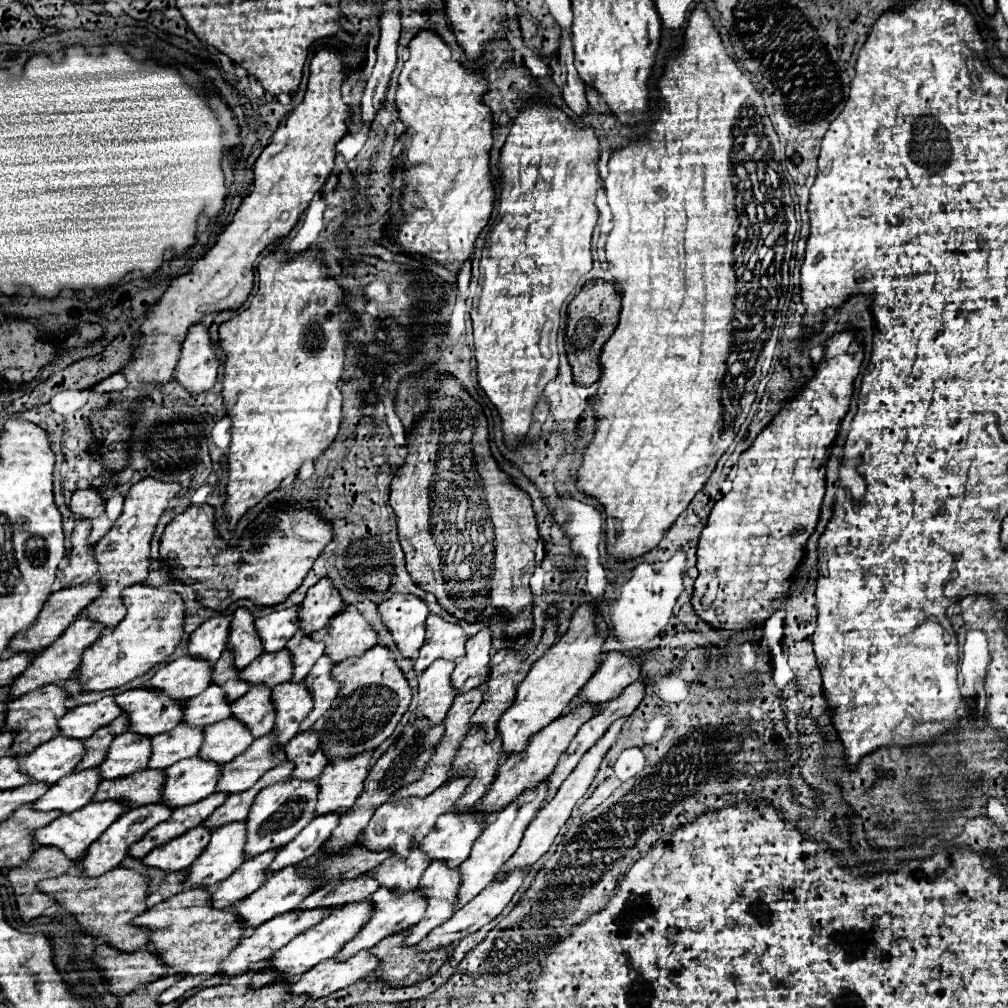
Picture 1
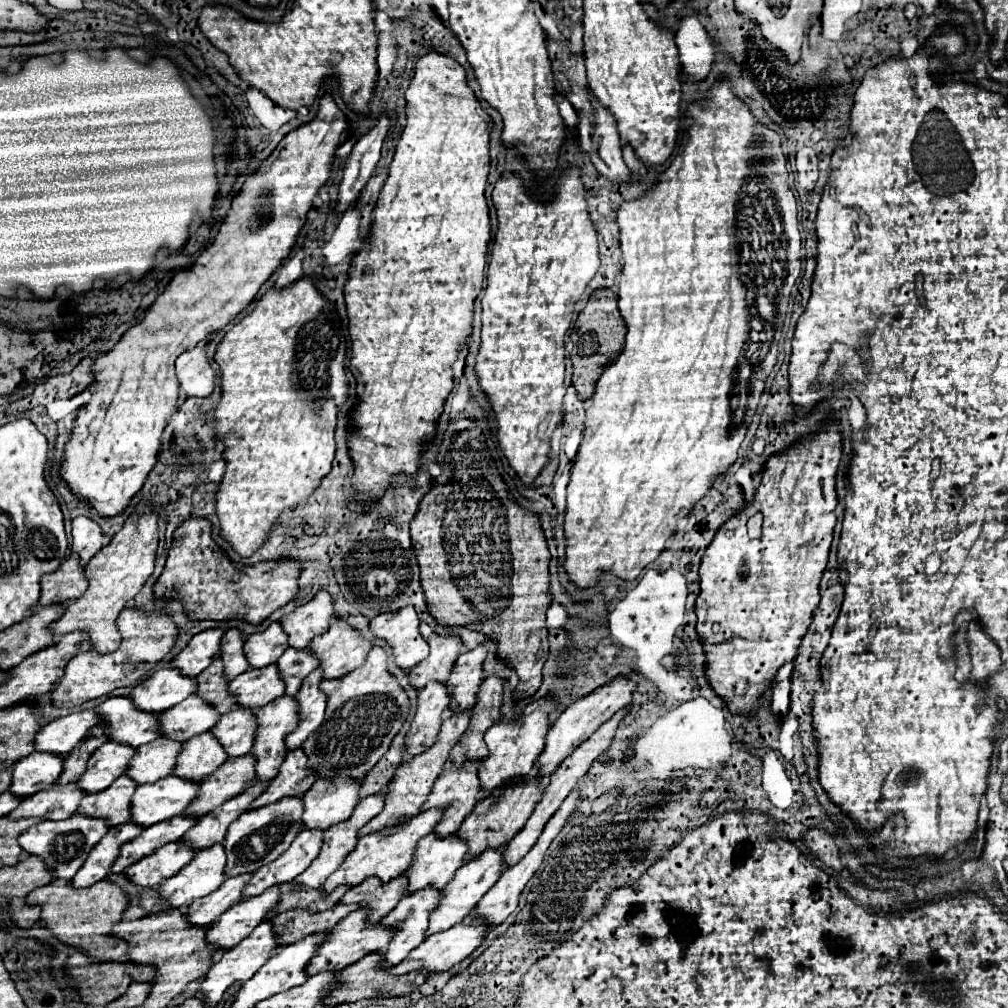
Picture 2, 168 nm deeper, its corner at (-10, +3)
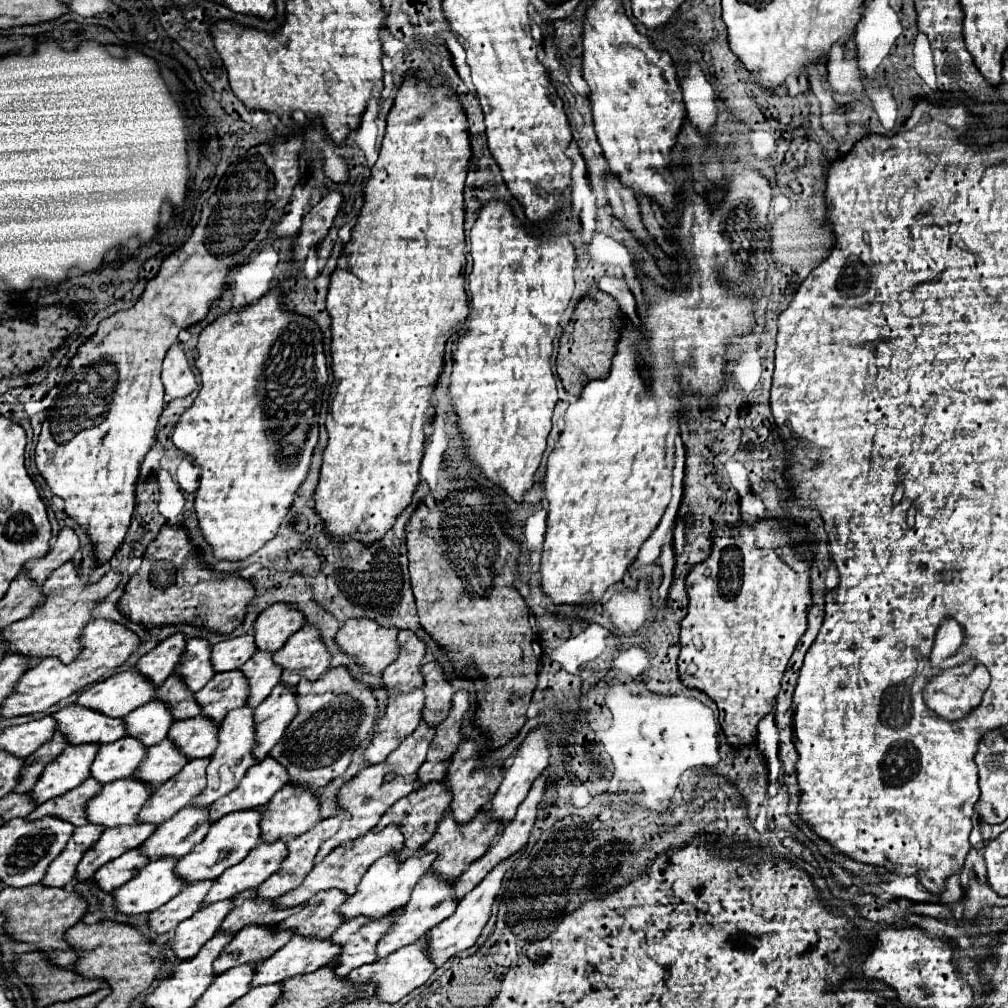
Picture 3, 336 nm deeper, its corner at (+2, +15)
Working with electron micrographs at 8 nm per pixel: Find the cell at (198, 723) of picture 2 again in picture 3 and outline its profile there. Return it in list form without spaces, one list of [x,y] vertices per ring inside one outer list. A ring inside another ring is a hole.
[[[155,699],[141,705],[139,709],[131,711],[123,719],[127,721],[127,735],[139,737],[139,741],[143,741],[147,747],[163,741],[167,737],[171,725],[177,723],[177,719],[171,713],[171,707],[167,703],[155,701]]]

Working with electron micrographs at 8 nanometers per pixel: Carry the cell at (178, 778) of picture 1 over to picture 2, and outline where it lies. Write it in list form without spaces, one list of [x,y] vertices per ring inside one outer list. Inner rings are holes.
[[[175,775],[139,785],[131,797],[131,823],[151,827],[183,813],[183,809],[193,801],[197,789],[199,783],[183,781]]]

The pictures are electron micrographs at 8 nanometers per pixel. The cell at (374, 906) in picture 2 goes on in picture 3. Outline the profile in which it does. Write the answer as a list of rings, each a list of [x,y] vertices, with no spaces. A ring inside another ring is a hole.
[[[327,889],[317,893],[307,901],[307,905],[297,913],[281,921],[279,929],[295,929],[301,935],[313,935],[313,937],[329,937],[335,933],[335,929],[343,923],[343,915],[339,913],[339,907],[347,901],[347,893],[341,893],[339,889]]]

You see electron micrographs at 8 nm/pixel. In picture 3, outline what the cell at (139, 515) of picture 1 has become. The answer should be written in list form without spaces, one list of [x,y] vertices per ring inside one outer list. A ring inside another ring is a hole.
[[[75,561],[63,563],[43,583],[43,603],[27,619],[15,621],[3,629],[3,639],[11,643],[9,651],[31,657],[59,657],[63,663],[71,663],[81,651],[81,631],[91,621],[95,605],[99,605],[121,581],[121,571],[109,571],[95,583],[81,583],[81,567]]]

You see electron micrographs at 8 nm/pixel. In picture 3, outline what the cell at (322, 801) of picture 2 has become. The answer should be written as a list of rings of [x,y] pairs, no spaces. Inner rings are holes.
[[[293,783],[285,785],[265,805],[263,841],[277,841],[287,835],[297,837],[309,831],[321,819],[319,807],[321,801],[313,791]]]

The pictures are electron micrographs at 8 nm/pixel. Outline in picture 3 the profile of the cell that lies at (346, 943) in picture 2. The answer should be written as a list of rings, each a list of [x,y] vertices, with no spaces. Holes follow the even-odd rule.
[[[293,935],[293,939],[283,945],[275,955],[265,959],[253,977],[253,985],[279,983],[289,977],[317,971],[319,967],[335,961],[341,953],[341,945],[335,945],[331,937],[317,939],[305,935]]]

